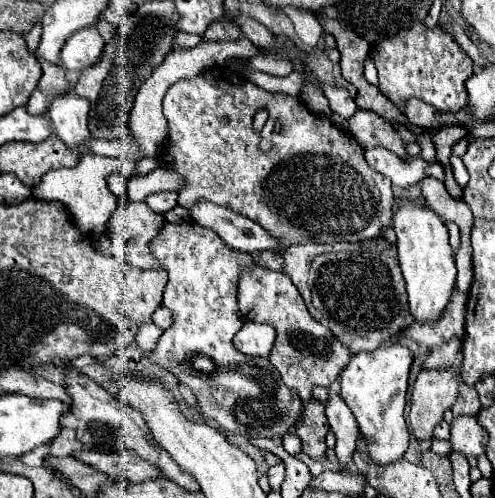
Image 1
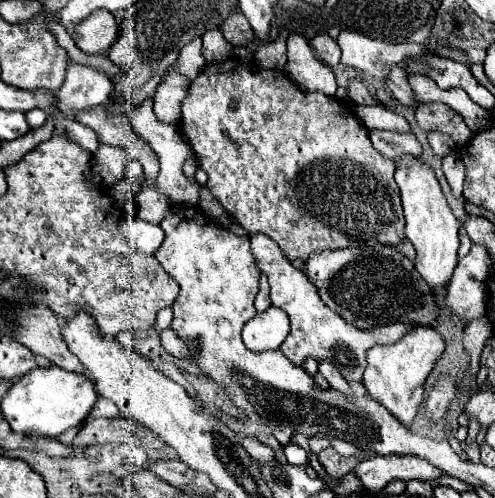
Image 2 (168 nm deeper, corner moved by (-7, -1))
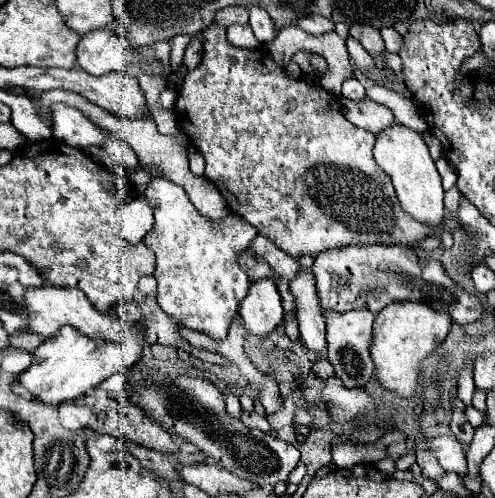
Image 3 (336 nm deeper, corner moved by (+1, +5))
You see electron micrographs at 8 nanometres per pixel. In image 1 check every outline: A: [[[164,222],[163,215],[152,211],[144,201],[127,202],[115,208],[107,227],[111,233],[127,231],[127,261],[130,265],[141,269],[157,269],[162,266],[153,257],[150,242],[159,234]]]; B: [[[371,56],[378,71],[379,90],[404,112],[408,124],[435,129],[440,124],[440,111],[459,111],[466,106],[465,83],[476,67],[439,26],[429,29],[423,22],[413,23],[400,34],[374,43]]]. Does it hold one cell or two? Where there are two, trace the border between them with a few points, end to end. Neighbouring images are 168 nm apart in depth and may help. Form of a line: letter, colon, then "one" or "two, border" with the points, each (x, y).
A: one
B: two, border (404, 111), (403, 105), (410, 98), (415, 97), (431, 104), (439, 112)

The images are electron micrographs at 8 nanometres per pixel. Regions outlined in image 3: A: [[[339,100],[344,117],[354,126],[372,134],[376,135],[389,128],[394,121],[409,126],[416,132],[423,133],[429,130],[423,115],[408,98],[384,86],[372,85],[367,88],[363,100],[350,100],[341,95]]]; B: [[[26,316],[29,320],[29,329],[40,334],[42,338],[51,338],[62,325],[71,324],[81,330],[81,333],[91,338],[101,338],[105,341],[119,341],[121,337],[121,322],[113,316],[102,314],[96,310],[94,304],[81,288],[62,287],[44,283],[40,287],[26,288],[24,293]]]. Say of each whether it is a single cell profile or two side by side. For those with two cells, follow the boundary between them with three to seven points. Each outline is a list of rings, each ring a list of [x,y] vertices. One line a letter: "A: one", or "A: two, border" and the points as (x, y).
A: two, border (366, 97), (373, 98), (386, 105), (392, 111), (395, 120)
B: one

